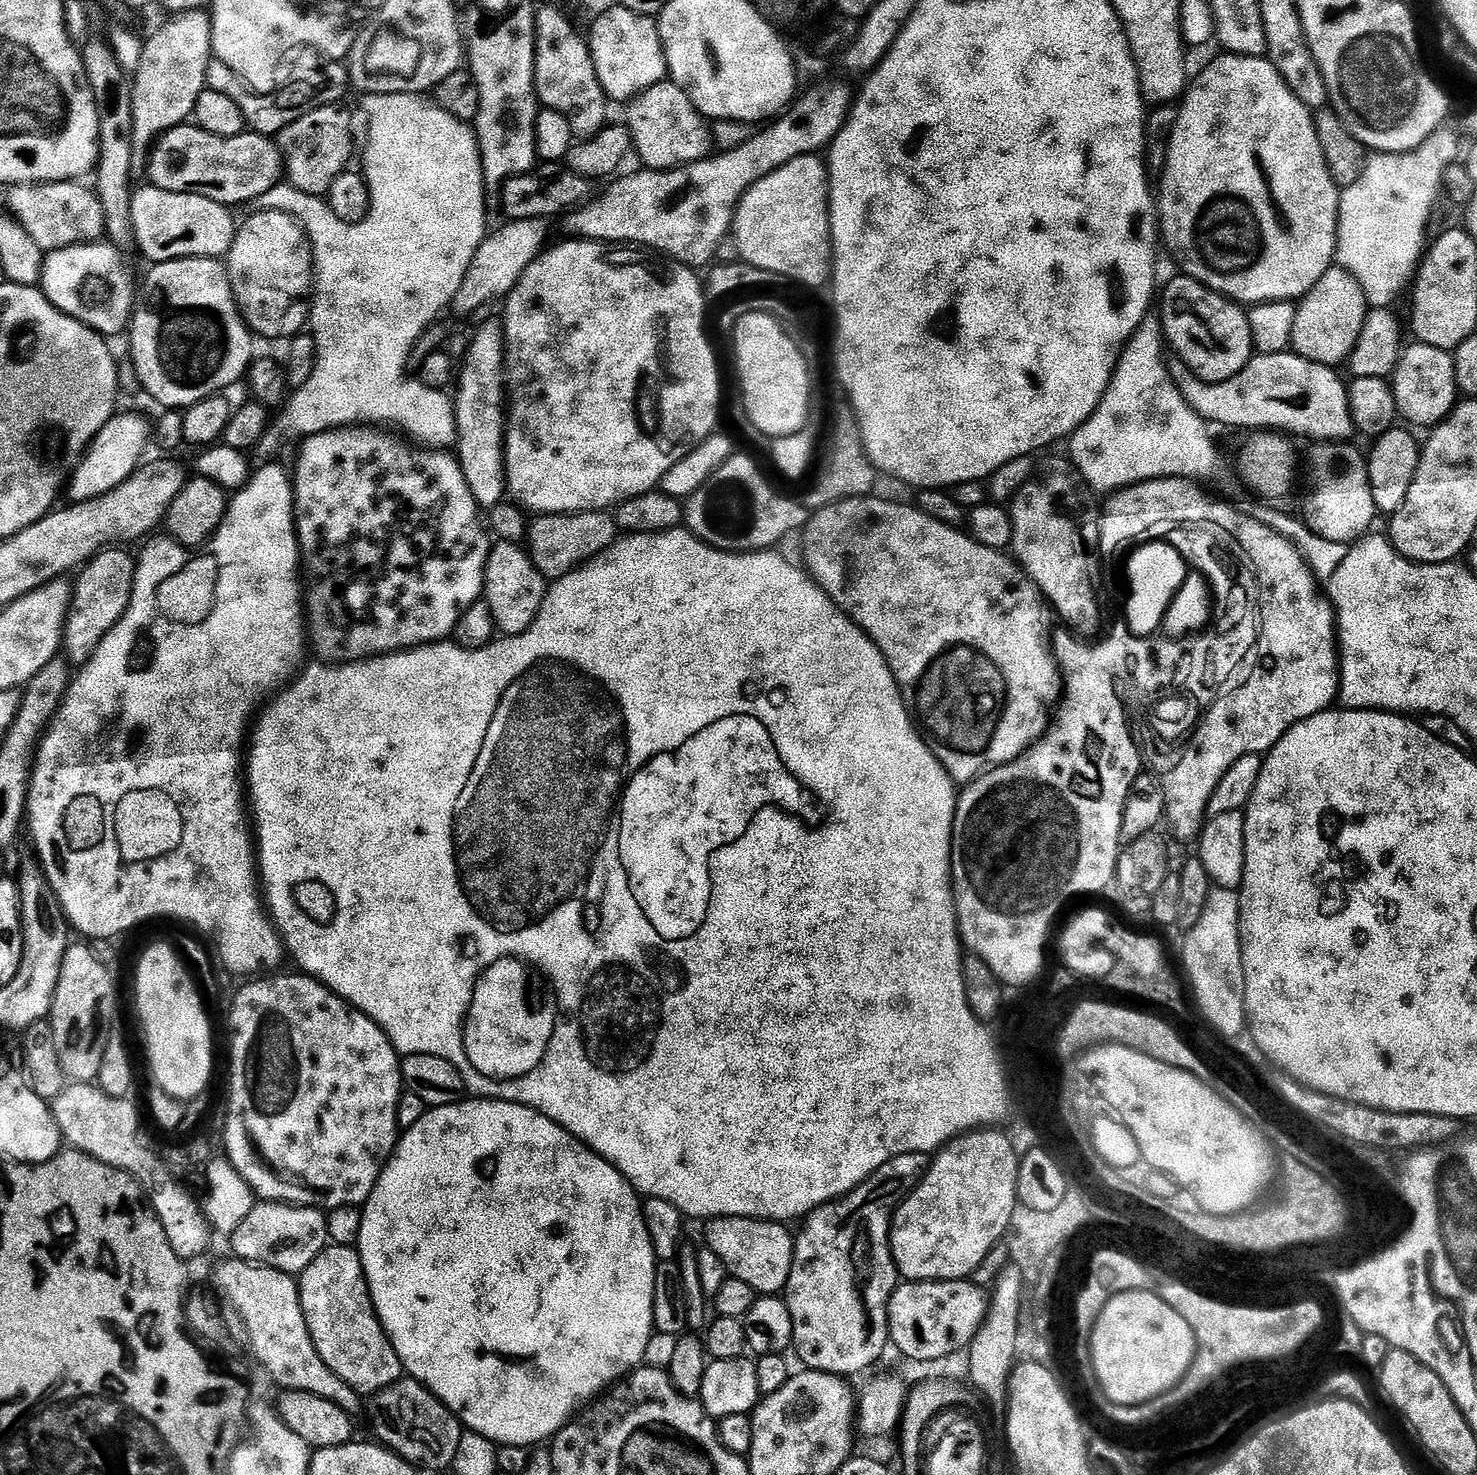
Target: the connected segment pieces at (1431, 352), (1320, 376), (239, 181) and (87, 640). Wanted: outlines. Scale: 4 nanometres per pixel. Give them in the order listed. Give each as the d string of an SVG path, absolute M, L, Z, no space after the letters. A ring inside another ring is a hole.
M1419 342L1405 347L1396 363L1396 371L1390 377L1392 393L1396 399L1396 410L1412 424L1425 430L1442 423L1458 403L1458 389L1454 378L1454 362L1452 352L1438 350L1438 346L1430 346Z
M1289 350L1287 352L1279 352L1278 354L1266 354L1261 356L1259 354L1253 355L1252 359L1248 361L1248 365L1238 374L1234 374L1234 378L1226 378L1221 384L1207 384L1205 380L1200 380L1188 369L1181 360L1172 358L1167 361L1168 372L1172 376L1173 382L1178 386L1178 390L1186 398L1186 402L1195 410L1196 413L1207 420L1209 425L1216 426L1221 424L1224 428L1256 428L1252 430L1279 430L1281 433L1289 434L1293 432L1296 436L1309 436L1312 442L1344 442L1349 439L1348 435L1353 435L1354 425L1352 422L1352 415L1348 409L1348 390L1345 381L1340 381L1340 376L1335 367L1327 364L1319 364L1313 360L1307 360L1304 356L1298 356L1295 352Z
M182 123L176 128L169 128L155 141L147 160L147 179L155 188L200 194L204 198L210 198L211 201L231 208L244 202L253 203L280 178L279 145L273 139L262 137L251 130L245 130L236 136L218 136L210 134L199 125Z
M109 546L96 553L82 571L75 577L74 591L70 596L70 607L64 621L64 639L62 652L69 665L83 666L97 653L96 647L103 640L103 636L111 633L116 623L122 619L128 604L134 595L138 584L136 564L128 552L123 552L123 547Z

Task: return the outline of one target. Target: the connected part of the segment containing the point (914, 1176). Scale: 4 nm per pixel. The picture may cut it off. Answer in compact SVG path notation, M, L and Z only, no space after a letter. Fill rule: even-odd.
M924 1154L901 1156L899 1160L891 1160L889 1164L878 1169L865 1184L859 1184L853 1192L841 1196L831 1204L823 1204L807 1217L805 1224L808 1225L801 1230L800 1236L798 1232L794 1240L790 1278L782 1293L794 1326L792 1348L800 1355L800 1360L804 1363L801 1365L805 1369L852 1378L855 1372L866 1371L883 1354L884 1347L889 1347L888 1299L892 1297L898 1283L890 1243L889 1214L900 1207L900 1203L912 1191L929 1163L929 1157ZM863 1280L872 1284L868 1292L860 1289Z

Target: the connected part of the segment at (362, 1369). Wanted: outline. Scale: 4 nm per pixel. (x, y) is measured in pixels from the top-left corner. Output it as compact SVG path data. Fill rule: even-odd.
M329 1246L306 1266L306 1270L298 1277L300 1290L300 1306L306 1320L308 1334L322 1362L337 1378L343 1380L348 1387L364 1398L371 1398L384 1388L389 1388L392 1383L405 1375L405 1370L400 1365L398 1354L394 1346L386 1339L384 1328L372 1305L372 1295L368 1289L368 1279L364 1276L364 1267L360 1261L360 1253L355 1247L341 1248Z

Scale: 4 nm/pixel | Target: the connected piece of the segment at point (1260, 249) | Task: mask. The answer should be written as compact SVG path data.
M1220 54L1213 64L1205 66L1204 73L1197 80L1195 77L1191 81L1190 87L1179 101L1176 125L1172 127L1172 135L1168 138L1168 157L1158 180L1158 228L1163 243L1164 240L1168 243L1173 258L1180 263L1179 271L1241 306L1270 304L1274 300L1299 301L1316 285L1318 278L1322 278L1322 274L1333 267L1336 260L1336 227L1340 221L1341 189L1336 187L1326 166L1326 158L1318 142L1313 109L1306 107L1292 93L1290 86L1286 86L1280 72L1267 58Z

